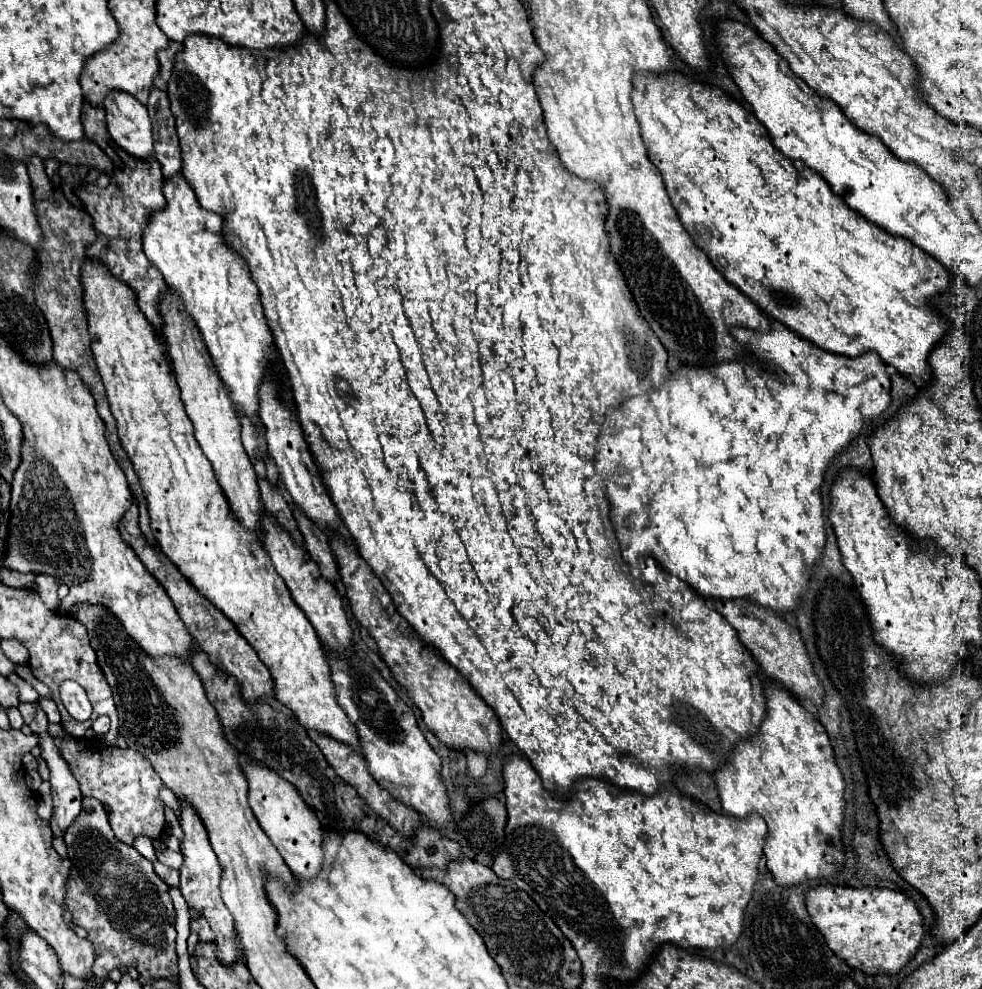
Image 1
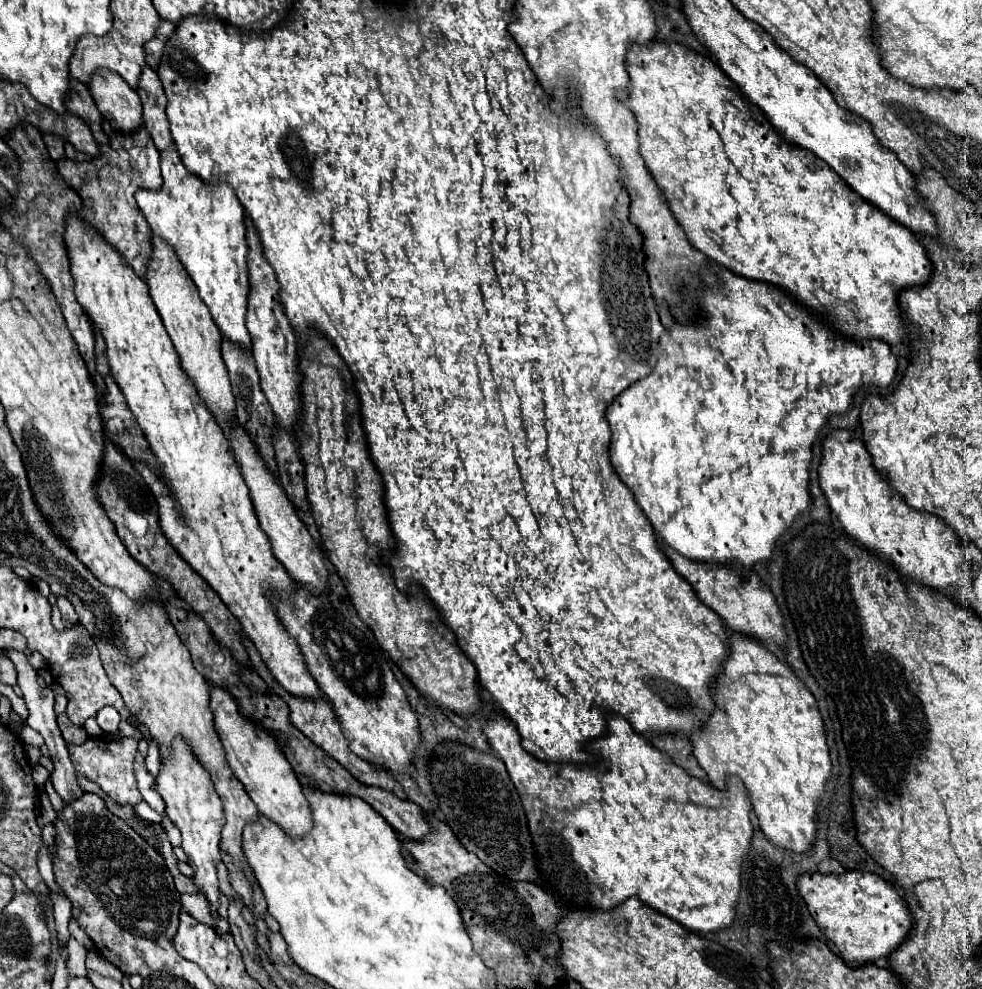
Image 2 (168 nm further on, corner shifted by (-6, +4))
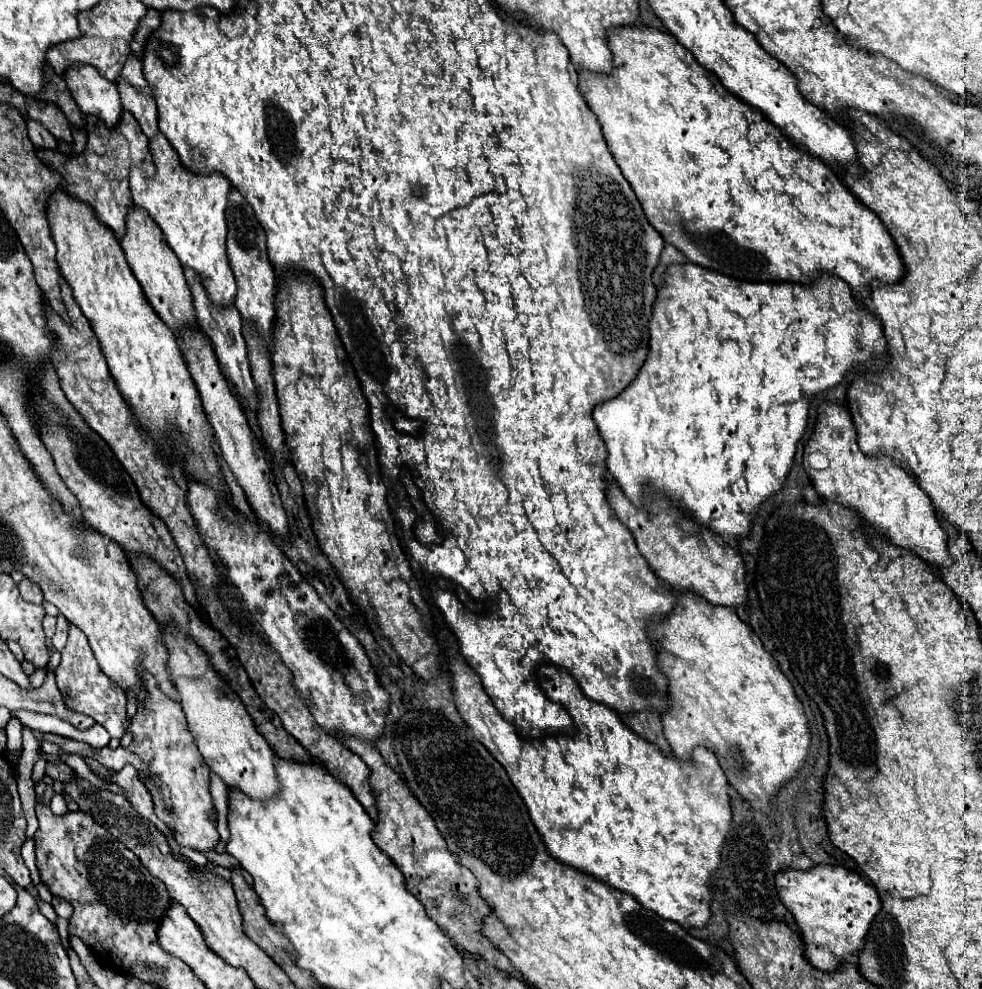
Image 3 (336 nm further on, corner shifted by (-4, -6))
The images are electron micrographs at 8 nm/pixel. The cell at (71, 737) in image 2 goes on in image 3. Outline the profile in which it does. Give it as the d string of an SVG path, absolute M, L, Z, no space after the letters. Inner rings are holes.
M145 676L145 690L149 692L149 698L145 700L145 706L137 708L135 718L131 718L129 728L133 732L133 742L127 748L121 748L121 746L114 750L111 750L109 746L89 748L89 744L85 744L85 742L55 736L55 734L43 734L37 730L32 730L33 736L41 742L57 744L67 754L95 758L103 766L113 768L115 771L121 770L126 764L133 764L139 772L149 772L149 778L145 780L145 784L147 784L147 790L151 792L151 798L155 804L155 814L169 826L177 844L181 848L209 852L219 842L217 820L211 820L215 814L215 806L213 806L213 800L209 794L211 770L197 750L197 744L187 728L185 714L183 714L181 706L175 700L169 700L157 688L157 682L153 680L153 676ZM161 784L165 784L171 792L171 810L163 804Z

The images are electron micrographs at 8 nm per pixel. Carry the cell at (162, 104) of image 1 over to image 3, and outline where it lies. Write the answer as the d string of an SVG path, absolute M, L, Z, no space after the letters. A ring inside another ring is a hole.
M131 54L129 60L125 62L121 80L117 80L117 90L121 94L123 108L137 118L143 134L147 138L155 138L159 132L157 104L155 104L153 92L145 80L145 76L143 76L143 64L141 64L141 60L137 60L137 56Z

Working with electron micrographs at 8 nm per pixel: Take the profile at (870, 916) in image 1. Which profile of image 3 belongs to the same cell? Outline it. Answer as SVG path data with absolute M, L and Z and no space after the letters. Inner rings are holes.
M815 866L805 872L797 872L797 870L779 872L777 890L779 890L781 902L791 910L791 914L795 916L795 922L801 928L801 936L805 940L805 954L809 956L809 962L815 968L825 972L835 972L843 962L857 958L857 954L865 946L871 922L881 910L881 898L875 886L869 884L865 878L861 878L857 872L851 872L843 866Z

